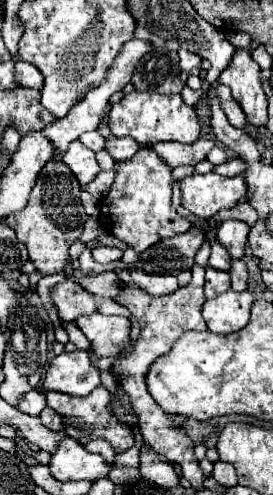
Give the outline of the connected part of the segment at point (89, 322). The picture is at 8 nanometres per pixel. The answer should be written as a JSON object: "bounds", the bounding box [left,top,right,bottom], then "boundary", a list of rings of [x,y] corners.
{"bounds":[75,315,129,357],"boundary":[[[83,315],[75,319],[77,327],[91,341],[95,357],[117,357],[129,345],[129,319],[115,315]]]}

